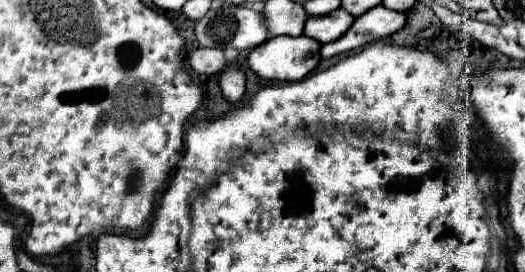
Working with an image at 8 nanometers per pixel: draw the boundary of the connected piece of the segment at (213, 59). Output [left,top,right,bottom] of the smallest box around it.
[188,48,226,74]

